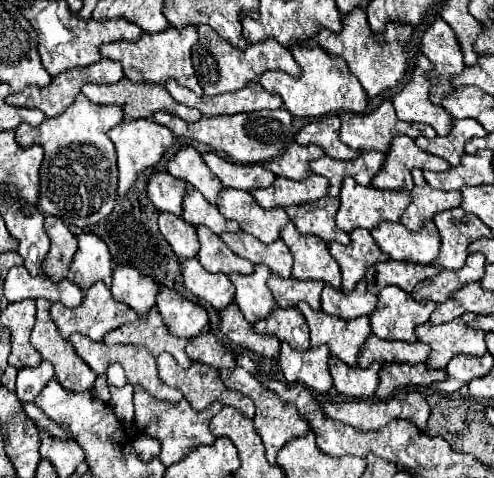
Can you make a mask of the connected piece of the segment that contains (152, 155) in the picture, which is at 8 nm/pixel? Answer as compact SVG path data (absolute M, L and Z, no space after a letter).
M124 120L120 126L116 126L112 132L108 132L110 140L116 146L118 154L118 196L126 196L128 190L136 184L138 174L146 174L148 170L156 168L158 162L164 158L164 154L176 144L174 134L156 124L154 120Z

